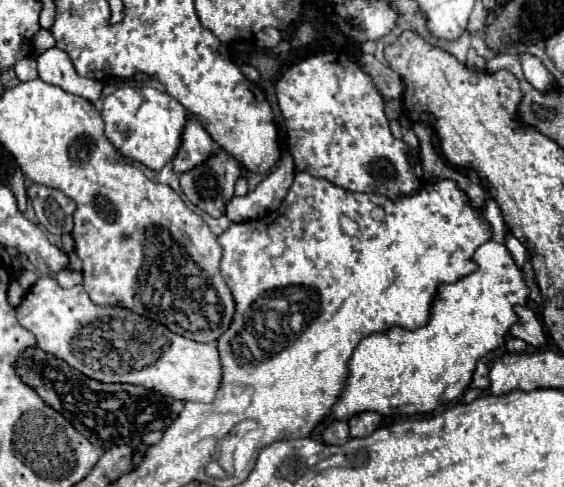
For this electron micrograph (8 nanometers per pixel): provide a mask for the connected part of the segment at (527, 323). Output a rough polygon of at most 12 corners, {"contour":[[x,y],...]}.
{"contour":[[516,305],[510,335],[528,345],[546,343],[540,321],[526,305]]}

